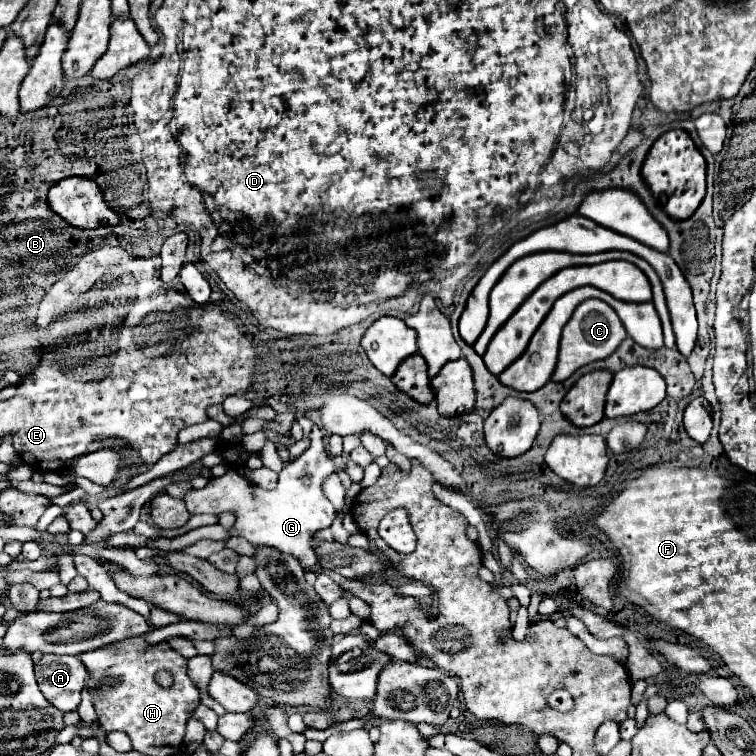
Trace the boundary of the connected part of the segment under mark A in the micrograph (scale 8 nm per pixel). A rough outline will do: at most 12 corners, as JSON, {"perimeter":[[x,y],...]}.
{"perimeter":[[42,655],[34,667],[44,697],[76,711],[86,681],[80,657]]}

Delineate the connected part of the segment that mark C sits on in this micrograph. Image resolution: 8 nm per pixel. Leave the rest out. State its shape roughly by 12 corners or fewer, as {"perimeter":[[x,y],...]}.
{"perimeter":[[586,299],[562,331],[552,381],[610,357],[626,329],[604,301]]}

